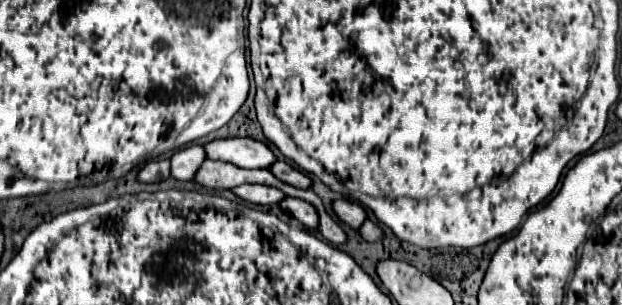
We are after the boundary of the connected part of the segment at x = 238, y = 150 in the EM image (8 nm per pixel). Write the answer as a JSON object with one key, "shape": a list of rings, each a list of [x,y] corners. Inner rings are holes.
{"shape":[[[233,137],[233,139],[217,139],[205,145],[207,157],[215,161],[227,161],[231,165],[247,167],[247,169],[269,169],[271,163],[277,161],[273,151],[255,139],[249,137]]]}

